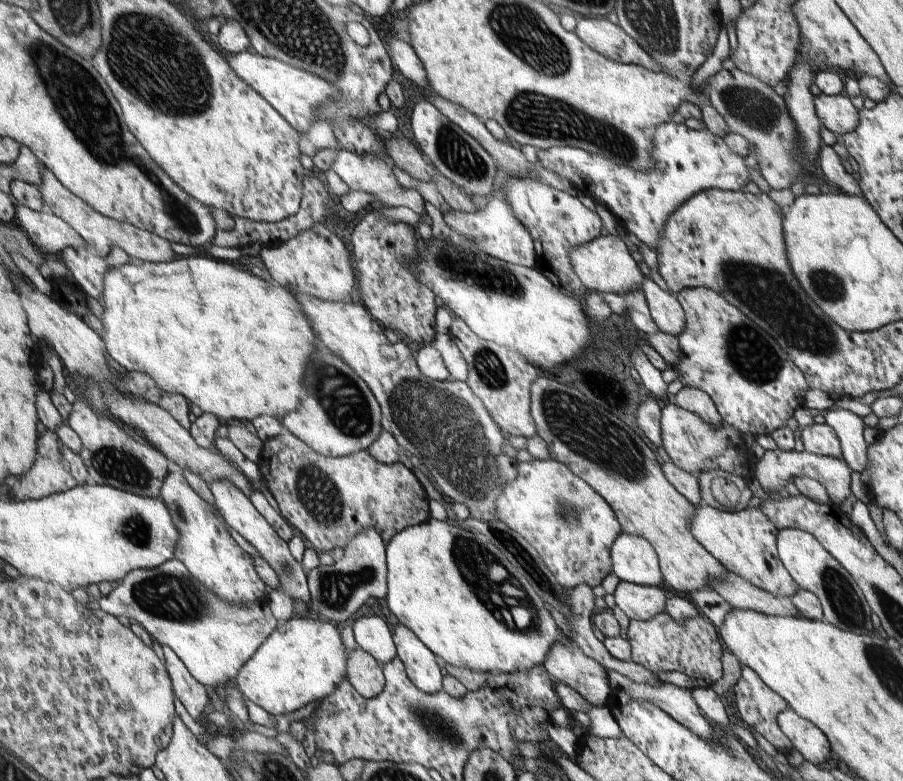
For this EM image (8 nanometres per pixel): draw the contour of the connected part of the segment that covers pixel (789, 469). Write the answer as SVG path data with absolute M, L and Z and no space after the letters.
M781 449L766 451L766 454L756 464L753 474L765 492L785 489L787 484L792 484L795 478L802 476L817 480L828 491L834 504L842 504L852 491L858 491L856 485L859 484L859 478L852 474L843 457L815 455L806 450L801 452L782 451Z

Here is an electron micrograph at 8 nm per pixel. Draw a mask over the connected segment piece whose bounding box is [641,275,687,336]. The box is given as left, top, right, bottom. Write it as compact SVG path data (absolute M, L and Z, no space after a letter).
M649 275L641 290L659 330L669 335L681 335L687 327L687 314L676 295L662 290Z

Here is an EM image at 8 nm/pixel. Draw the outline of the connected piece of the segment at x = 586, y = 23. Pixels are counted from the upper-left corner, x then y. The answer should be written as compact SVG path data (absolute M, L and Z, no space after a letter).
M607 17L582 18L577 22L575 31L582 42L606 58L622 63L642 65L654 72L662 71L659 64L643 48L640 48L640 45L627 32L624 32L620 25L612 23Z

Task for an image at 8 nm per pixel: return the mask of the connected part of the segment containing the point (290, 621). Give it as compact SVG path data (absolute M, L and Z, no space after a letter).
M293 614L280 622L277 630L258 647L253 658L241 668L234 684L245 699L258 704L268 714L274 716L288 714L288 712L300 710L310 702L320 701L332 695L345 679L348 680L347 661L349 659L342 635L330 621L324 622L316 618Z

